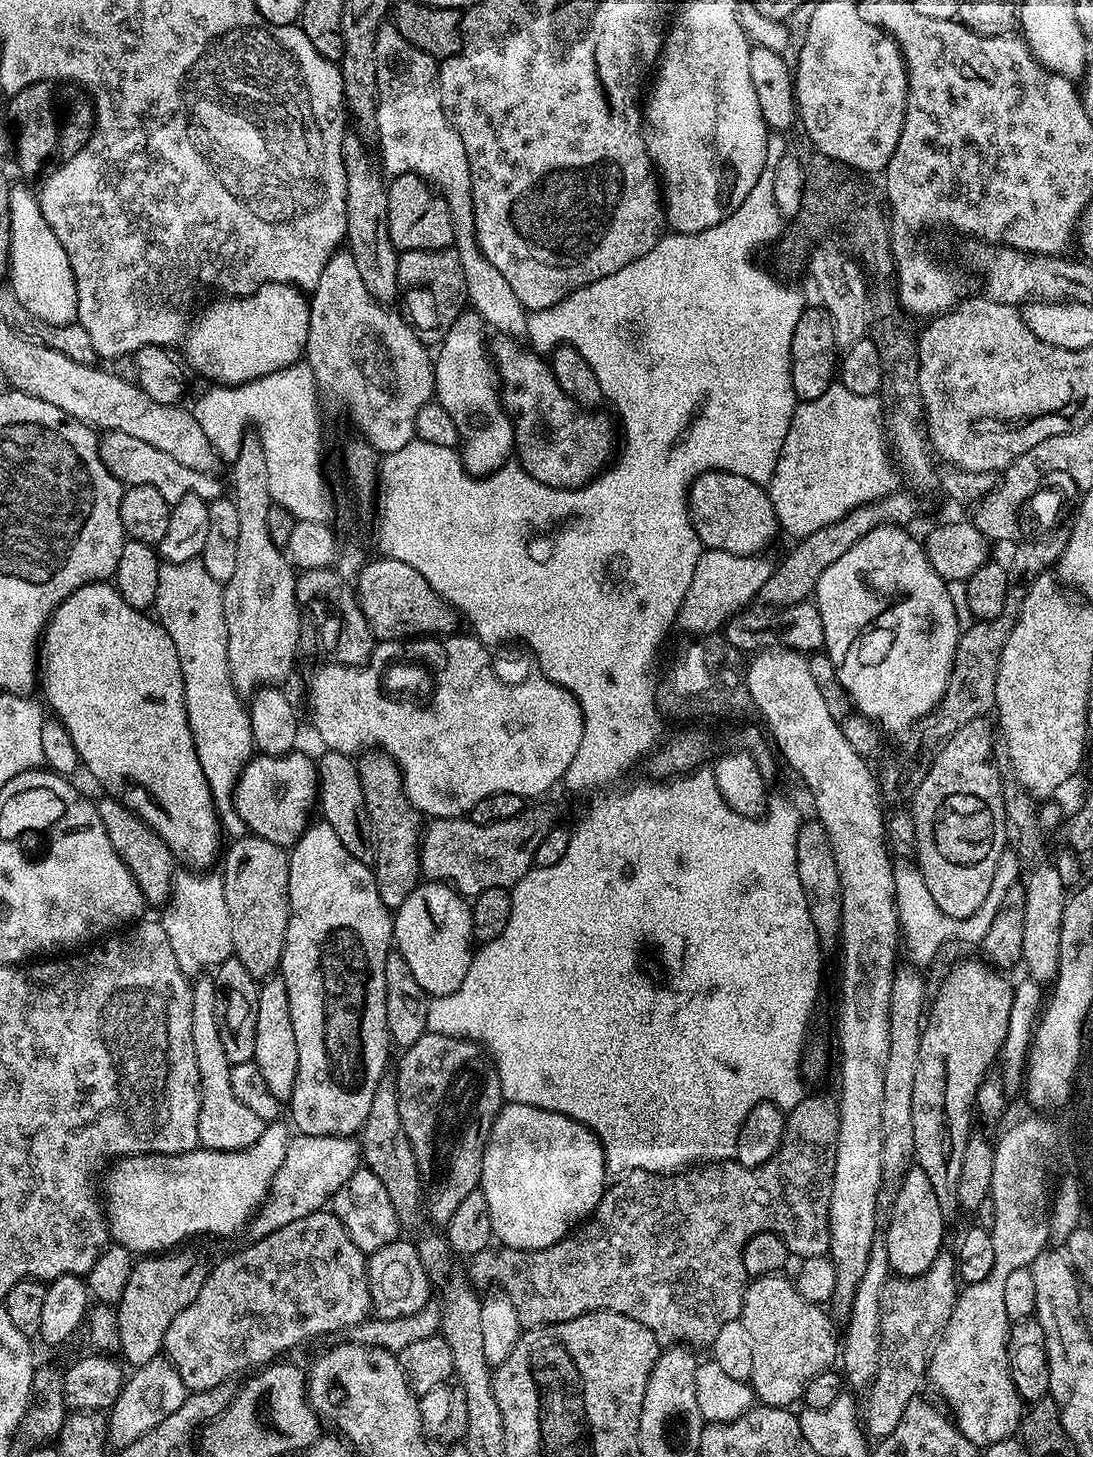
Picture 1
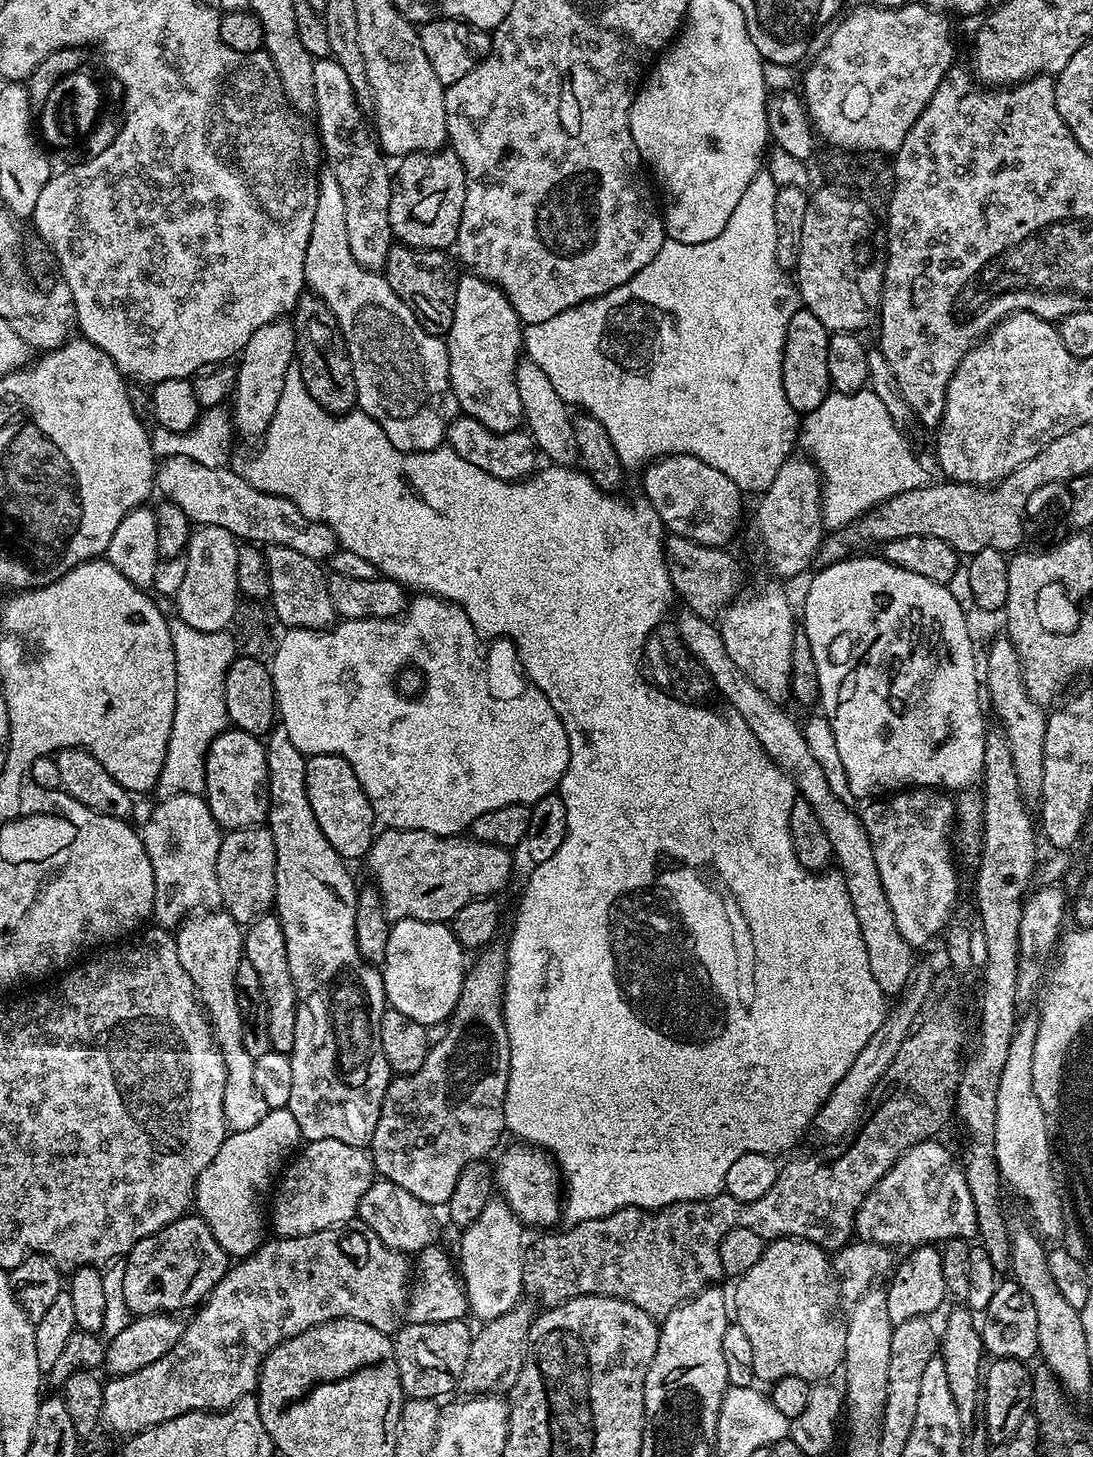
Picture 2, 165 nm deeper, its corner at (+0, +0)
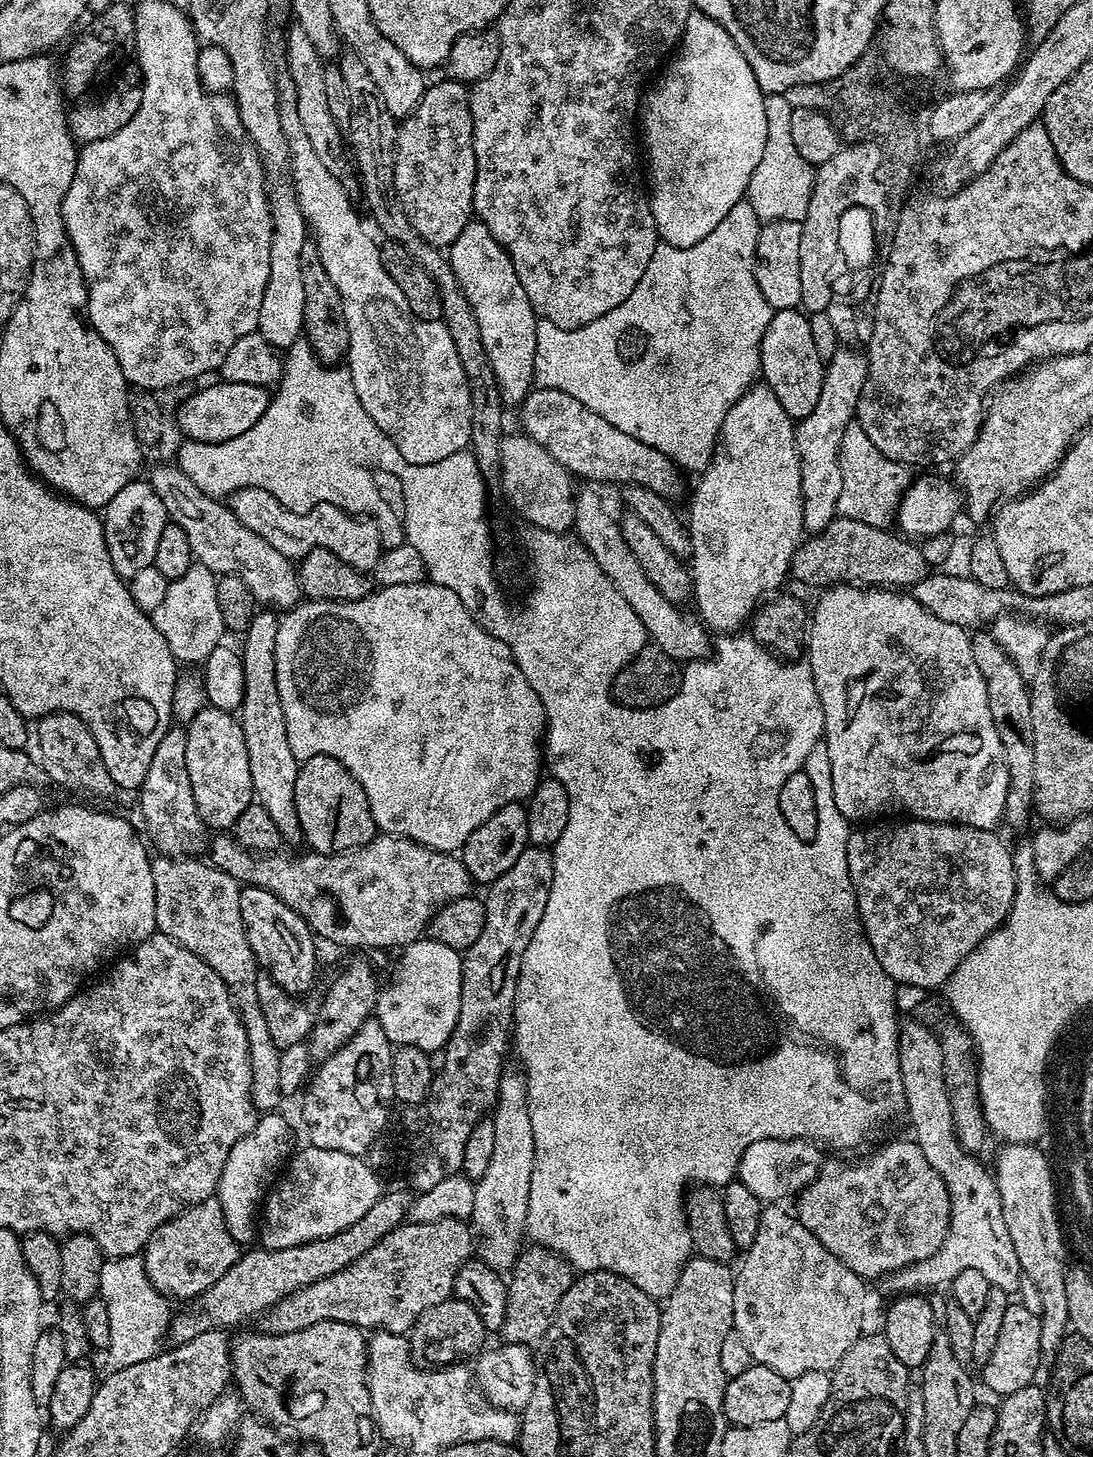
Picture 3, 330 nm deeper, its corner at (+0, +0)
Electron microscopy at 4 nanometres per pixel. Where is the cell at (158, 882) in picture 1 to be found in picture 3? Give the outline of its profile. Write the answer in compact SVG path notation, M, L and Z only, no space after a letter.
M51 712L48 716L39 717L34 724L34 744L40 747L38 764L60 788L69 788L72 792L85 792L88 796L117 795L118 789L106 762L102 762L102 750L94 742L94 734L78 718L69 712Z

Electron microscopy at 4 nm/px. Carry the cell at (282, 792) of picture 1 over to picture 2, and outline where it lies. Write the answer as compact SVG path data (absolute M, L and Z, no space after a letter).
M229 727L228 731L214 738L204 763L202 795L221 829L254 828L267 821L268 763L265 747L261 737L246 734L240 728Z

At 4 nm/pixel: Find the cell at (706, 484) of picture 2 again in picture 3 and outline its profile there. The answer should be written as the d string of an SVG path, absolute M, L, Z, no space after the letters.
M541 388L529 392L524 403L519 405L520 424L523 435L530 437L538 446L542 446L551 456L560 463L567 472L572 473L573 477L584 479L584 482L596 482L601 480L604 484L620 484L627 486L630 484L641 484L643 488L657 492L665 498L673 498L680 492L680 472L672 465L672 460L667 451L661 450L646 442L638 442L630 434L626 434L620 429L619 423L612 424L607 415L602 412L590 410L590 406L582 406L578 398L570 398L557 388Z

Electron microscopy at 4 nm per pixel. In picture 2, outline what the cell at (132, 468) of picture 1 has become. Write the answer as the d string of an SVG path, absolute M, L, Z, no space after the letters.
M168 456L159 461L156 469L155 487L161 492L167 503L179 506L182 514L186 514L193 525L209 524L210 526L222 526L230 530L230 534L240 542L251 542L257 546L286 546L290 550L298 550L298 554L306 554L311 560L327 561L338 551L338 541L334 530L330 530L328 524L314 522L294 506L285 496L275 496L269 492L258 490L239 471L231 472L231 467L215 468L204 466L200 462L192 461L182 456Z

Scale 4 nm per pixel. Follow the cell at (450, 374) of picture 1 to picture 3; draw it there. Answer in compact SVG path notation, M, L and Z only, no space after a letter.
M469 222L466 230L462 230L462 234L458 234L456 241L447 249L446 255L458 278L458 286L462 294L466 294L466 302L470 302L470 310L474 310L474 318L478 320L478 334L482 338L482 346L486 348L486 358L494 370L500 398L505 405L519 406L534 388L534 350L538 317L530 306L530 298L526 298L526 290L522 290L522 282L518 282L514 262L510 262L508 252L496 241L494 234L490 234L490 230L486 230L486 226L479 222Z

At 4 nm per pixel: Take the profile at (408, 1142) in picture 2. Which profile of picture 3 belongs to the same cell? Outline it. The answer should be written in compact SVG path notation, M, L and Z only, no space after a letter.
M526 847L522 850L522 854L518 854L518 859L514 861L514 866L510 866L510 870L506 870L506 874L502 874L502 878L498 878L494 883L487 885L486 892L488 896L483 897L484 909L486 910L486 926L482 930L478 942L474 942L474 946L470 946L462 954L462 1002L458 1006L458 1022L454 1026L454 1034L450 1034L447 1044L442 1049L442 1057L444 1061L439 1061L438 1071L433 1075L432 1085L430 1086L430 1094L421 1104L411 1105L407 1109L408 1112L404 1116L404 1140L408 1143L408 1172L412 1175L411 1187L417 1193L430 1190L434 1186L438 1186L438 1182L442 1182L442 1178L447 1176L455 1176L460 1172L462 1166L462 1153L466 1150L466 1138L470 1138L470 1130L474 1130L474 1126L478 1126L478 1122L485 1119L496 1106L496 1099L500 1090L500 1079L504 1076L506 1065L504 1065L504 1055L509 1055L510 1041L514 1036L514 1021L512 1015L516 1009L516 980L520 976L520 967L522 966L522 958L526 954L526 946L530 946L530 938L534 938L534 930L538 930L538 922L542 922L542 914L546 914L546 902L550 899L550 886L554 882L554 862L552 861L551 851L547 848Z

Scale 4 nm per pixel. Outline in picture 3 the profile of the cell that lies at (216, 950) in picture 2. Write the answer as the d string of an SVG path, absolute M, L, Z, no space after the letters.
M163 854L153 859L156 926L159 935L169 936L174 942L186 946L186 950L203 958L228 987L232 1003L240 1013L242 1026L246 1026L252 1071L252 1101L261 1113L268 1114L279 1109L276 1107L280 1099L286 1096L280 1084L282 1049L274 1046L274 1038L266 1026L262 1005L258 1002L260 972L254 950L250 950L250 942L246 938L242 910L238 910L241 885L230 878L230 874L213 868L211 863L196 859L200 858L177 858Z

